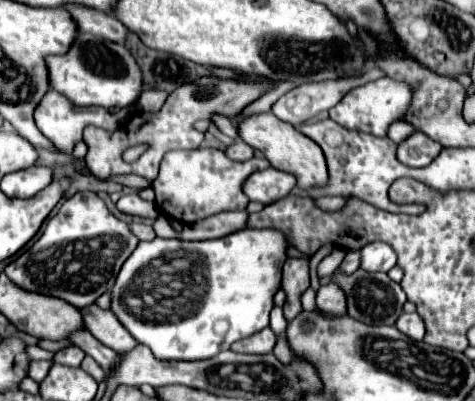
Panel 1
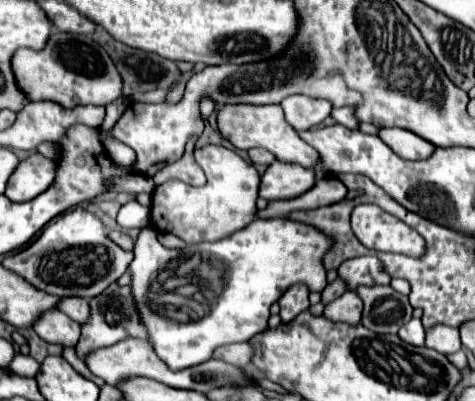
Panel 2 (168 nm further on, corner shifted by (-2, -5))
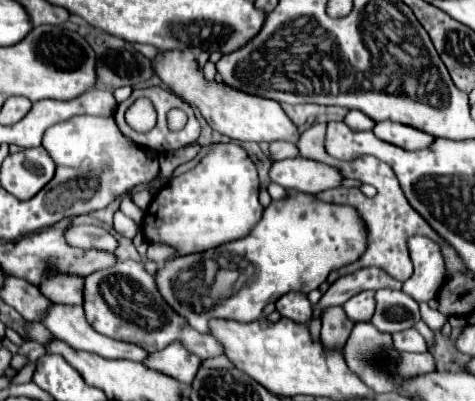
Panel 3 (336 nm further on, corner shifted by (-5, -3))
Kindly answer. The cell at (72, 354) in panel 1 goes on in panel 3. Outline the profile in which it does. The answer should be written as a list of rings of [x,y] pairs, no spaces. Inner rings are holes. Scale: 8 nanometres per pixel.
[[[120,261],[116,269],[102,269],[100,273],[92,273],[92,277],[86,277],[84,281],[84,313],[86,321],[102,335],[118,341],[128,341],[134,345],[140,345],[142,349],[148,349],[150,353],[164,349],[176,337],[192,349],[200,359],[212,359],[218,355],[224,355],[224,347],[216,341],[212,335],[200,335],[194,329],[188,329],[168,305],[164,305],[164,299],[160,293],[156,293],[154,277],[144,271],[142,263],[136,261]]]

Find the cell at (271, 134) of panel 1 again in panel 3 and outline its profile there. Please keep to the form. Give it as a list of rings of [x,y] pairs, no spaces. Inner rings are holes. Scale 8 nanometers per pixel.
[[[164,53],[156,59],[156,75],[170,85],[182,99],[188,103],[196,105],[206,119],[206,123],[234,139],[234,141],[254,141],[254,143],[272,143],[272,141],[290,141],[292,145],[298,143],[300,131],[298,127],[290,121],[290,117],[284,113],[282,105],[272,101],[272,99],[260,99],[256,95],[240,93],[236,89],[228,89],[224,83],[208,83],[202,73],[198,71],[196,59],[192,53]]]

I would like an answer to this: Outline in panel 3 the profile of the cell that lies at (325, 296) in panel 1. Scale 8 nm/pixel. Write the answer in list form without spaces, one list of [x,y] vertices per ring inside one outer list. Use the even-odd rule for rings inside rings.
[[[362,291],[358,295],[354,295],[352,299],[348,299],[342,309],[346,311],[348,319],[354,323],[360,321],[370,321],[372,313],[374,313],[374,291]]]

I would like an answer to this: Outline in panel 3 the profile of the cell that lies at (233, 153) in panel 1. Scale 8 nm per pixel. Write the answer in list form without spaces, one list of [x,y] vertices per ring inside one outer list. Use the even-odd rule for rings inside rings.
[[[282,141],[270,143],[270,157],[272,157],[272,161],[288,159],[288,157],[296,157],[296,155],[298,155],[296,145],[288,145],[288,143],[282,143]]]

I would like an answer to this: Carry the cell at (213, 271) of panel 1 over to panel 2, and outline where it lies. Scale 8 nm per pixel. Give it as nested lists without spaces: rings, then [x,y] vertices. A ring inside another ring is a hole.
[[[255,219],[251,221],[245,229],[239,229],[237,233],[215,241],[215,243],[197,243],[197,245],[187,245],[185,249],[165,249],[159,241],[157,241],[157,233],[151,227],[143,227],[139,231],[139,237],[135,241],[135,259],[129,265],[129,271],[133,275],[131,287],[133,287],[133,297],[141,315],[141,321],[147,325],[149,329],[149,337],[151,337],[151,345],[155,347],[155,353],[173,369],[185,369],[185,367],[193,367],[199,363],[205,363],[207,359],[211,359],[213,351],[221,345],[227,343],[239,343],[239,341],[249,341],[253,335],[261,333],[263,329],[267,329],[267,319],[269,319],[269,307],[273,301],[277,301],[293,283],[305,283],[311,291],[323,291],[327,285],[325,279],[325,267],[321,263],[321,259],[325,257],[325,247],[329,247],[329,239],[325,239],[325,235],[321,235],[321,231],[317,231],[317,227],[309,227],[307,223],[289,223],[289,219]]]

